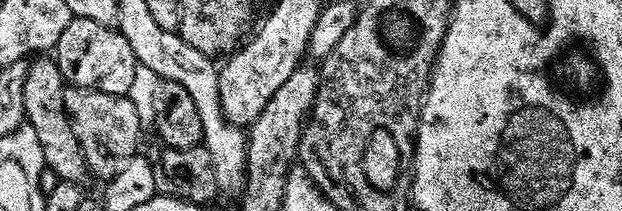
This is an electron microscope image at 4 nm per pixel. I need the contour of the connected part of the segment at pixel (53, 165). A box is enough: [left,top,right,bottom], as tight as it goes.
[23,56,89,184]

